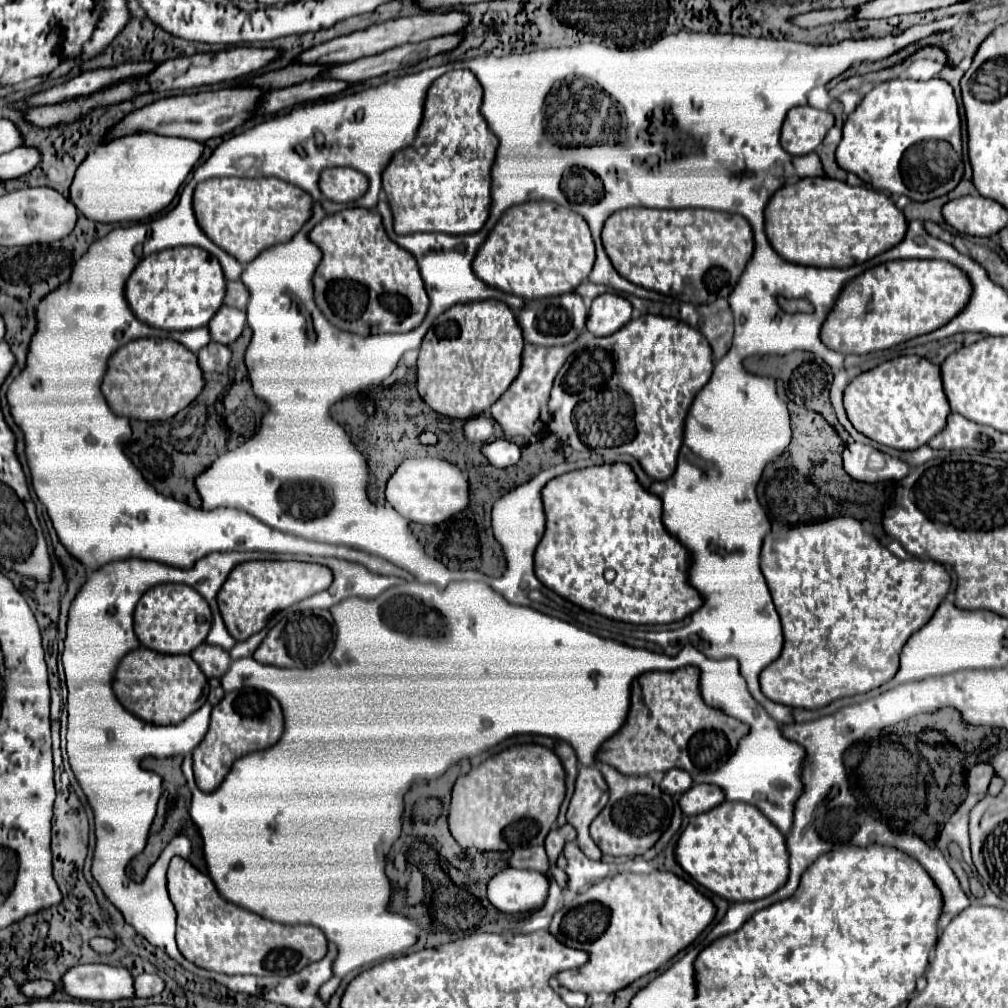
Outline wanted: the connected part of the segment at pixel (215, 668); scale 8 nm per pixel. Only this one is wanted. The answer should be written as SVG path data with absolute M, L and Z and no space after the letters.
M210 643L198 645L190 655L192 655L192 659L198 663L198 667L202 669L202 673L208 679L212 679L212 677L220 679L228 671L228 667L232 663L228 651L224 651L222 647L210 645Z

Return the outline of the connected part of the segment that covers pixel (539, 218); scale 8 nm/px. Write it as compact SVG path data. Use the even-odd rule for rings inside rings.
M550 201L510 207L478 249L474 273L486 285L524 297L542 299L574 291L588 279L596 261L594 241L584 217Z

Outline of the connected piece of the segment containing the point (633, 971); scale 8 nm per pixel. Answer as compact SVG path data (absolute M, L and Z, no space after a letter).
M652 871L646 875L618 873L614 877L606 877L600 883L586 889L584 893L576 895L576 901L572 901L572 905L562 905L554 913L550 933L554 933L554 937L558 937L564 945L590 953L590 961L584 967L562 971L558 975L558 981L570 991L582 993L620 991L634 983L636 979L666 965L676 953L686 949L714 921L714 917L716 917L714 903L692 883L680 879L670 871Z

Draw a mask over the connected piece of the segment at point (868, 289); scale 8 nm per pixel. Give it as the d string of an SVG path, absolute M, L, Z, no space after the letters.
M938 259L888 261L858 275L854 281L850 281L842 289L834 311L828 315L828 321L822 327L820 337L830 349L842 351L844 355L850 355L850 353L866 355L872 351L884 351L898 343L910 341L914 337L920 337L944 327L950 319L954 319L958 313L964 311L970 297L972 297L970 277L952 263L938 261Z

